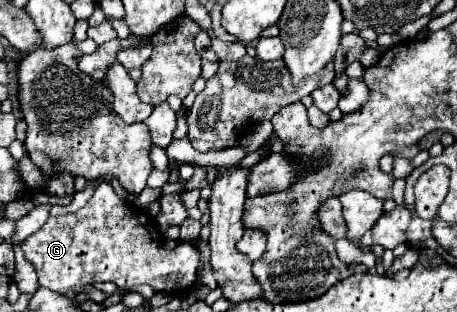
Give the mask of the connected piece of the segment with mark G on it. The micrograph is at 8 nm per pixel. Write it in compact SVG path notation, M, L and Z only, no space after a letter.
M102 182L82 210L56 218L50 216L38 232L22 242L22 250L34 264L40 286L58 294L66 294L76 284L92 282L114 282L126 290L150 284L156 292L190 288L196 282L198 250L190 242L182 242L176 250L168 252L159 241L154 221L118 198L110 184Z

